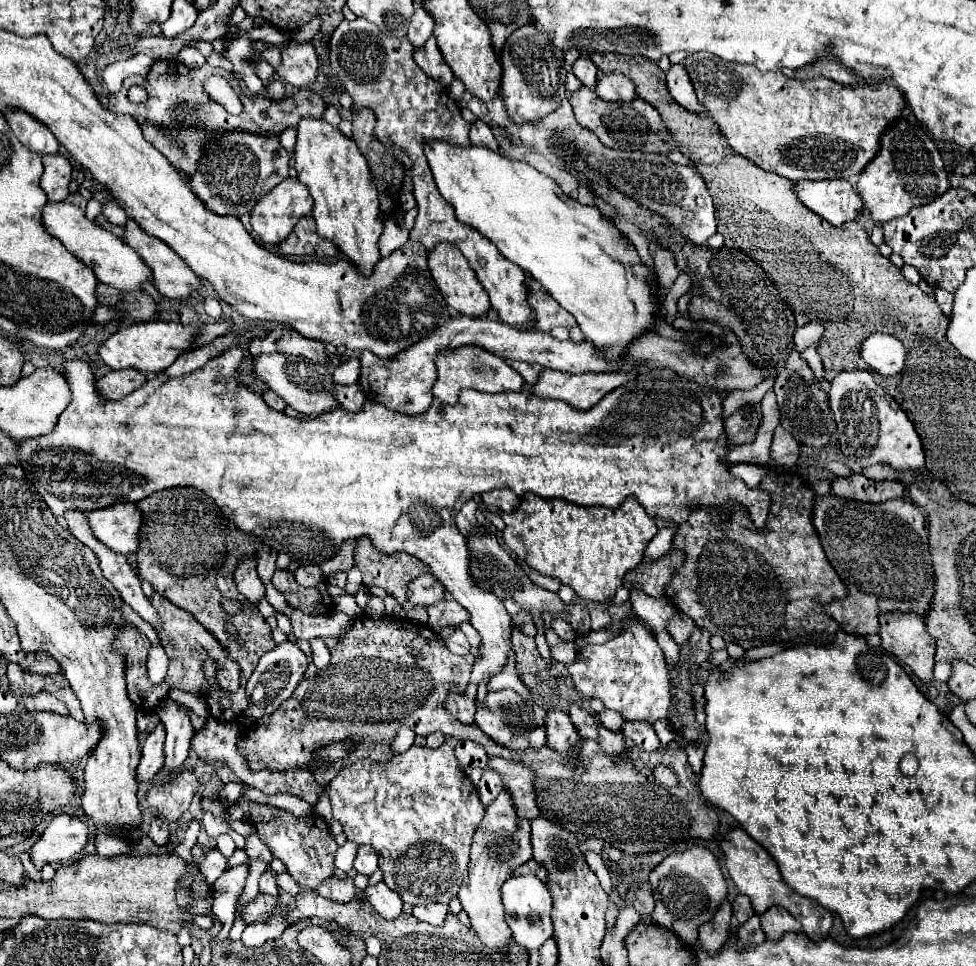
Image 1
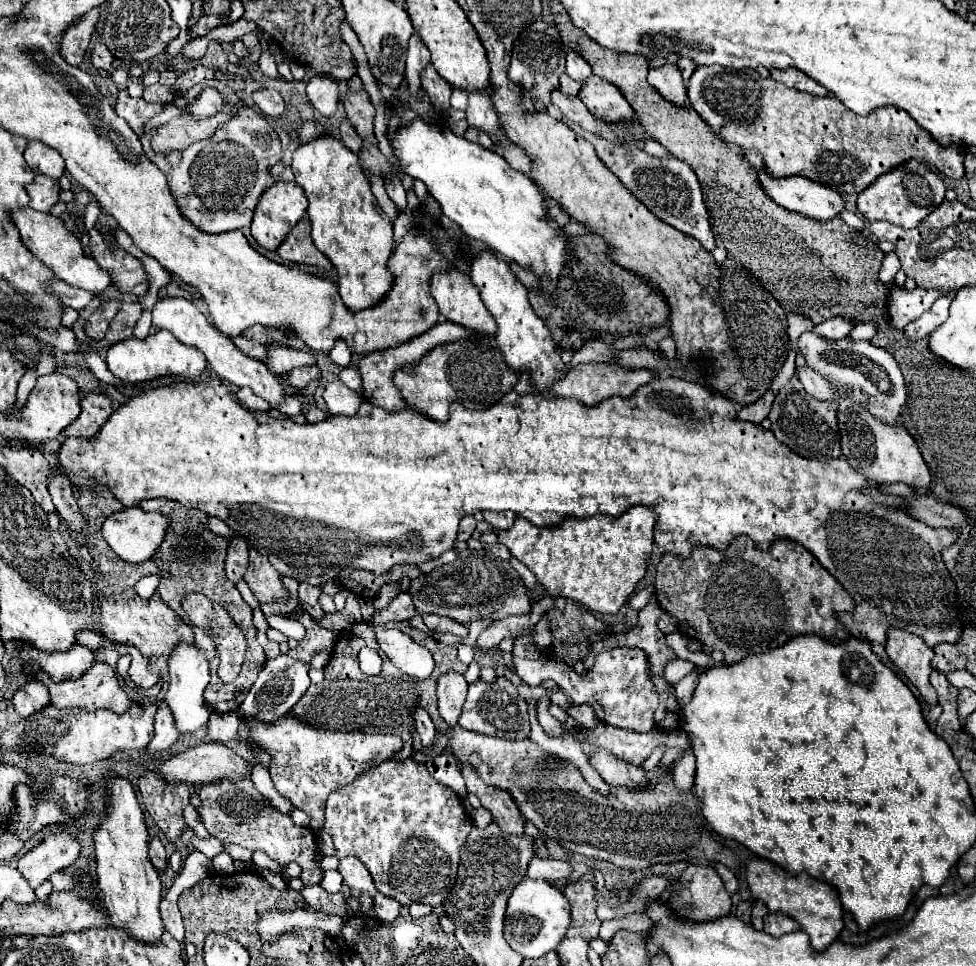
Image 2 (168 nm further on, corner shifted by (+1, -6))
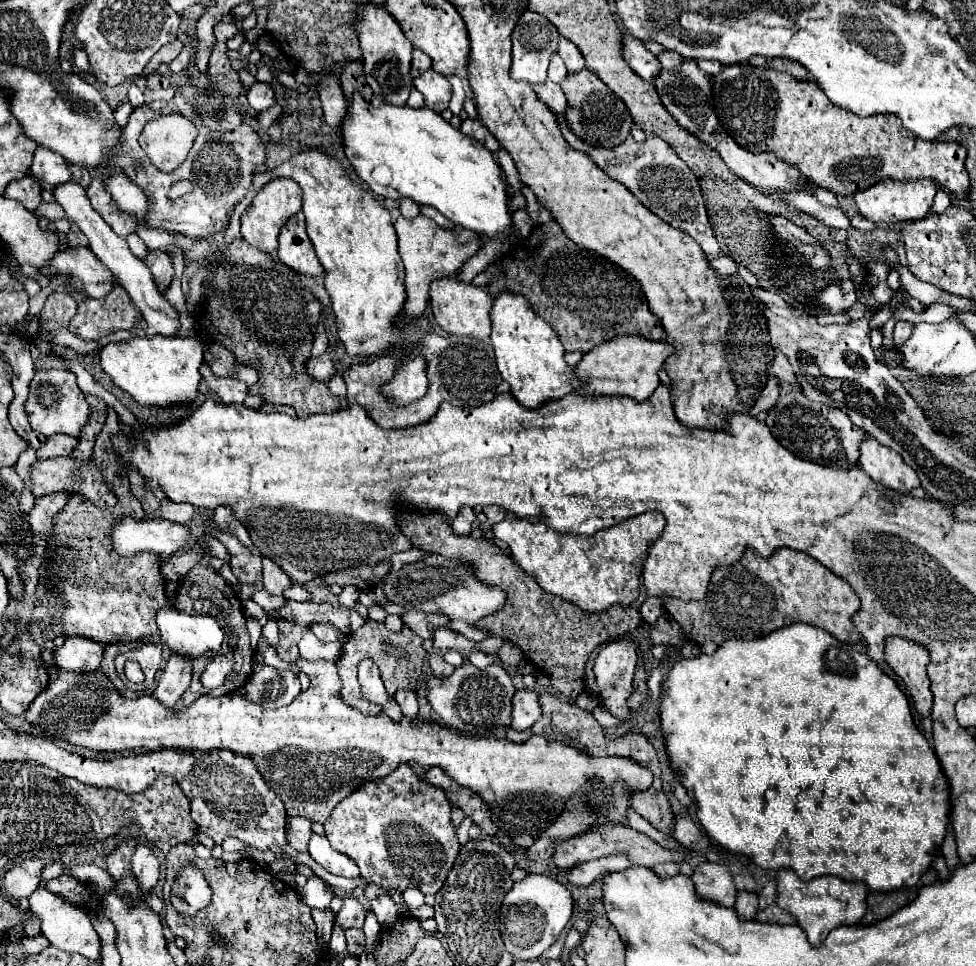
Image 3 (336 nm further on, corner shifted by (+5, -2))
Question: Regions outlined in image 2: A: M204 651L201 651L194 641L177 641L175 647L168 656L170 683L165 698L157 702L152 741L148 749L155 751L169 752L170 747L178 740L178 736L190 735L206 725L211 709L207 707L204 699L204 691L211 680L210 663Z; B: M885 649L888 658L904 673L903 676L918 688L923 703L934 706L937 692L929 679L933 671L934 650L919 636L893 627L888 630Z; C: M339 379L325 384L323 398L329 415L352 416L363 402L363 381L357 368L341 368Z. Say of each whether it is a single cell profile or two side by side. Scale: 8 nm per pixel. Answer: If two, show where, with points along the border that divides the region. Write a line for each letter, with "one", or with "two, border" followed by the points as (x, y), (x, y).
A: two, border (157, 707), (165, 706), (171, 712), (174, 725), (181, 733)
B: one
C: two, border (339, 380), (350, 388), (361, 396)

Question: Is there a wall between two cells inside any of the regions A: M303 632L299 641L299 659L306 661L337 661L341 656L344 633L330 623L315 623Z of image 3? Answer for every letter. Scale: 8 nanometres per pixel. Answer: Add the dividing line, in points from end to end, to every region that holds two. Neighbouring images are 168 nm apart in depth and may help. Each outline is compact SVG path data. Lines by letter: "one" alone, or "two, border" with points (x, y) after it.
A: two, border (310, 629), (322, 641), (341, 641)

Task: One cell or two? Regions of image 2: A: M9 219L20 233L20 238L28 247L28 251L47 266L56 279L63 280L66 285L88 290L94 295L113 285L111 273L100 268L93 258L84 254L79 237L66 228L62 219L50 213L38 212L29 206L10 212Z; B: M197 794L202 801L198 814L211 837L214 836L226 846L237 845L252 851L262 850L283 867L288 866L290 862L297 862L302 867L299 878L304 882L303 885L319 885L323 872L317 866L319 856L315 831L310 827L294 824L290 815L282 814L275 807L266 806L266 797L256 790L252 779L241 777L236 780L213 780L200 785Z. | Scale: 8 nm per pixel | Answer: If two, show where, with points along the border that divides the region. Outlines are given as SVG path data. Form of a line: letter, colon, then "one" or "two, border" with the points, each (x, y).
A: one
B: one

